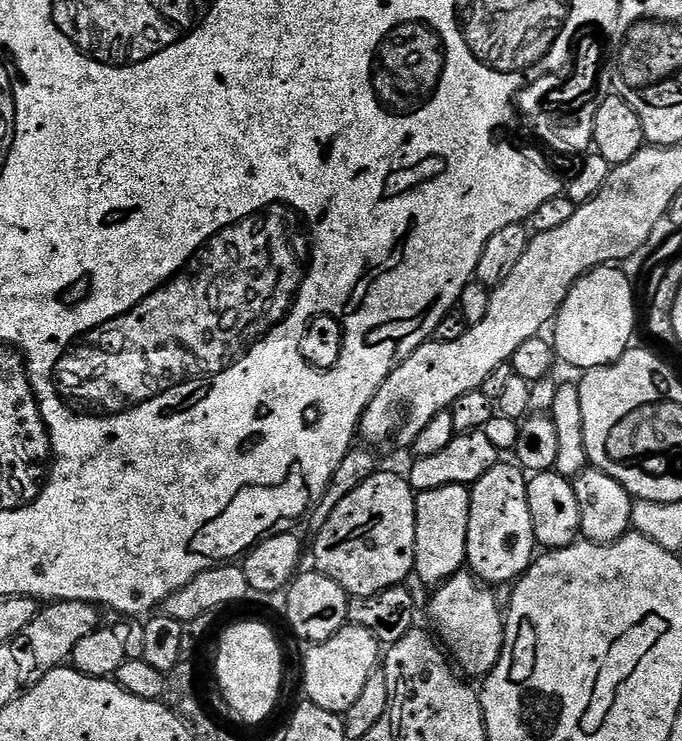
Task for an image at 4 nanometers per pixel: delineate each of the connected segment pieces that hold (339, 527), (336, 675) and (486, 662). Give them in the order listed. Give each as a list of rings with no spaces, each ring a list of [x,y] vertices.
[[[377,470],[358,490],[346,494],[342,502],[338,502],[338,510],[330,514],[330,522],[322,526],[320,532],[315,533],[316,545],[312,548],[312,556],[316,559],[315,571],[328,576],[349,597],[373,596],[387,588],[394,588],[405,583],[407,576],[413,575],[414,562],[414,526],[416,525],[417,493],[412,491],[407,479],[396,472]]]
[[[348,624],[337,630],[333,636],[320,643],[313,643],[304,656],[304,692],[311,703],[342,714],[354,706],[354,701],[362,695],[366,678],[377,671],[382,660],[382,645],[362,626]]]
[[[461,570],[433,592],[436,593],[432,596],[432,620],[436,623],[435,631],[443,647],[450,653],[461,673],[469,672],[464,674],[477,678],[487,676],[494,670],[504,645],[506,616],[502,604],[496,601],[492,593],[495,591],[477,580],[471,571]]]

